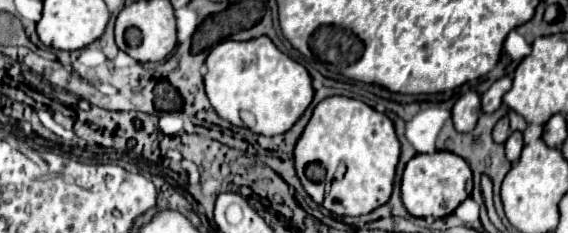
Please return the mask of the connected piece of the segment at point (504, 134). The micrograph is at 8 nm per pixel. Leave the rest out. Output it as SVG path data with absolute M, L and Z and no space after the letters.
M506 115L506 117L502 117L502 119L496 123L492 137L494 137L496 143L504 143L504 141L508 139L508 135L510 135L510 125L508 125L508 115Z

